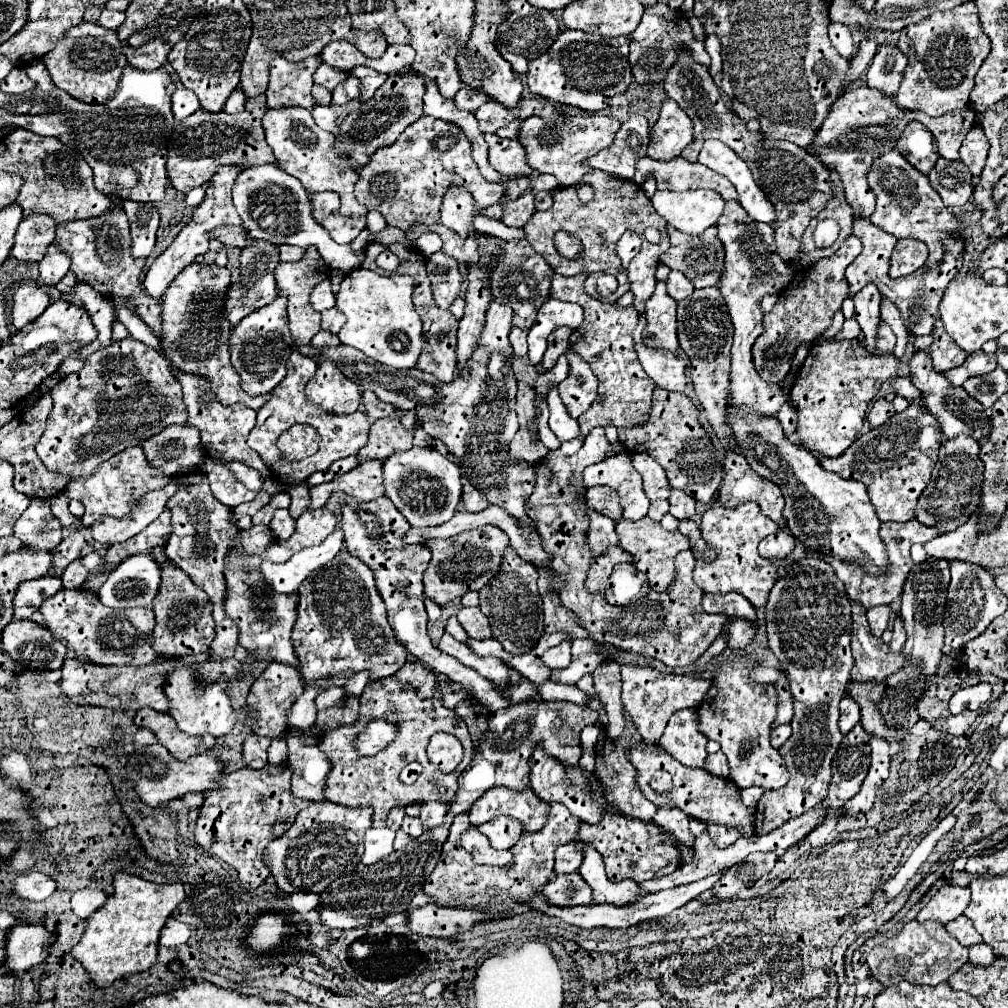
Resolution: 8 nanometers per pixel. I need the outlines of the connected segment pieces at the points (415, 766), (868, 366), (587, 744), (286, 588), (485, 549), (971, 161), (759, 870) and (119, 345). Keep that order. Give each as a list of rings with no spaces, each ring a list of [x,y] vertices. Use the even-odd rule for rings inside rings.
[[[409,763],[409,765],[401,771],[399,779],[401,779],[405,785],[411,785],[411,783],[419,777],[419,773],[421,773],[421,765],[419,765],[419,763]]]
[[[837,313],[829,329],[817,337],[821,343],[811,345],[799,377],[789,393],[791,403],[799,413],[797,437],[801,439],[801,445],[813,453],[827,457],[841,455],[859,437],[865,413],[875,399],[875,393],[879,391],[883,379],[895,375],[899,367],[893,357],[893,371],[887,371],[889,359],[869,355],[859,345],[859,341],[835,341],[835,335],[841,331],[843,321],[843,313]],[[849,351],[853,351],[853,355],[849,355]]]
[[[595,725],[583,729],[583,733],[581,733],[581,745],[583,745],[585,749],[595,749],[597,739],[599,739],[599,729],[597,729]]]
[[[335,529],[323,545],[307,547],[299,553],[295,553],[287,563],[273,563],[263,559],[259,565],[259,571],[267,585],[271,585],[277,593],[295,595],[299,585],[319,567],[323,567],[327,561],[331,561],[343,545],[343,531]]]
[[[493,525],[475,531],[463,531],[447,539],[429,539],[425,543],[431,549],[431,561],[423,573],[425,597],[435,601],[437,605],[445,605],[455,597],[465,595],[467,591],[479,591],[499,571],[507,543],[507,535]]]
[[[973,127],[971,133],[967,133],[967,137],[963,139],[961,145],[961,161],[969,167],[969,171],[979,177],[987,159],[987,151],[989,151],[989,141],[983,133],[981,127]]]
[[[753,853],[747,857],[747,861],[733,865],[731,869],[727,869],[723,873],[723,877],[715,883],[713,887],[713,895],[719,899],[729,899],[733,895],[737,895],[743,887],[751,887],[757,879],[761,879],[763,875],[767,875],[775,861],[777,861],[777,853]]]
[[[131,337],[91,353],[85,359],[83,369],[67,375],[55,389],[51,389],[51,399],[53,409],[47,419],[47,429],[37,443],[37,455],[49,471],[63,473],[71,479],[91,477],[103,461],[117,455],[119,451],[141,445],[145,439],[159,433],[167,425],[183,425],[187,421],[183,393],[179,389],[179,381],[175,381],[169,369],[169,363],[165,357]]]

